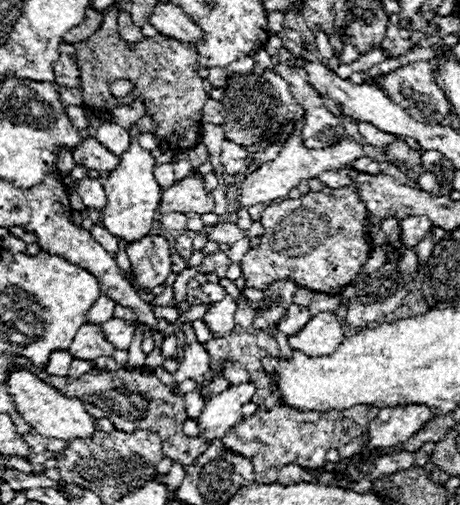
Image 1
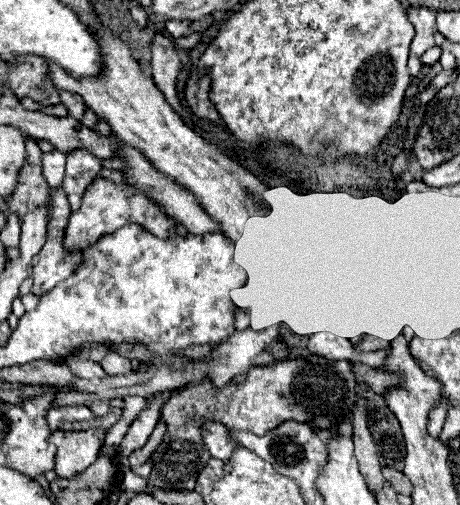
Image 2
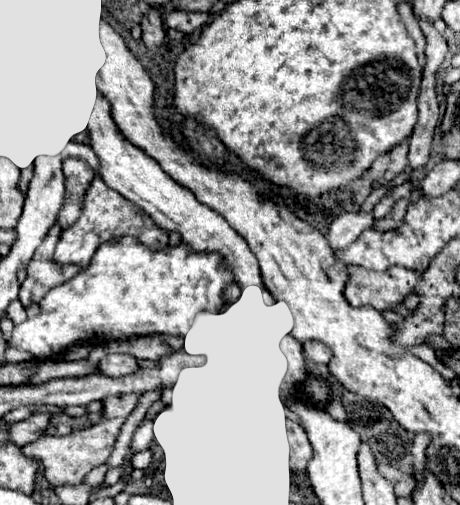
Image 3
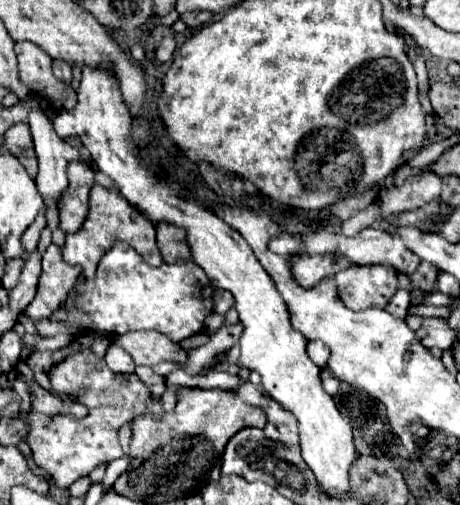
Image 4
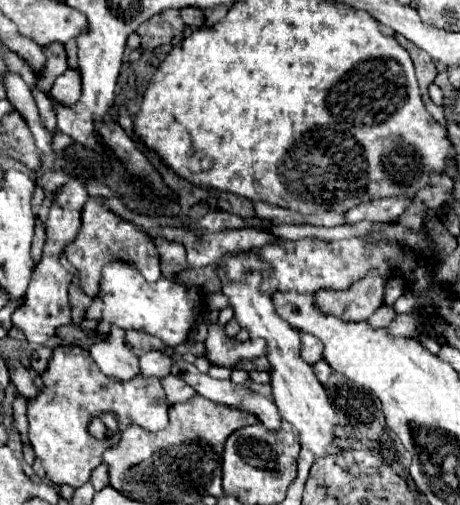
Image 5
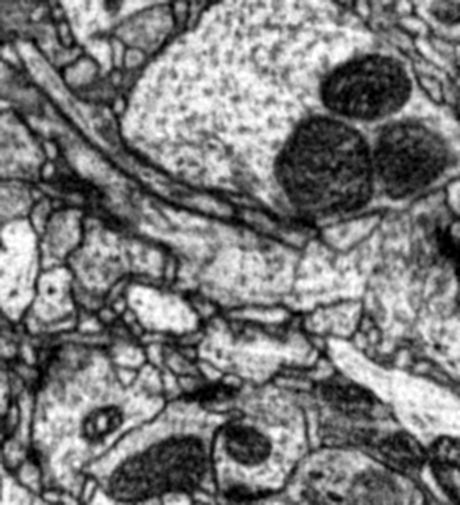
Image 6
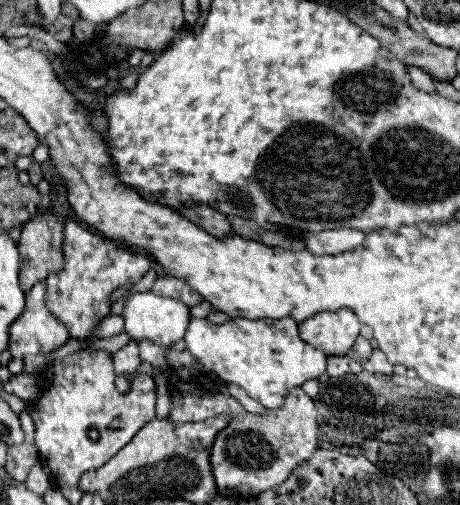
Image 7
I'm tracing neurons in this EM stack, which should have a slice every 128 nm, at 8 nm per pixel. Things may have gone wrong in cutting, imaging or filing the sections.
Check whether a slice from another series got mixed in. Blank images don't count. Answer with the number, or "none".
1

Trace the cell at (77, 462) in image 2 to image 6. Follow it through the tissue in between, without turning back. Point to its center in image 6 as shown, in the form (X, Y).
(77, 385)

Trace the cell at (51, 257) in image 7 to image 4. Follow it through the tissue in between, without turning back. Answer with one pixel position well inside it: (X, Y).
(73, 205)

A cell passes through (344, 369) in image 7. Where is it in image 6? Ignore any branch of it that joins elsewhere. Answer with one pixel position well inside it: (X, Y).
(325, 370)

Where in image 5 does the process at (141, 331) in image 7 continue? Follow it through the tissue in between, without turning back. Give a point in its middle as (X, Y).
(162, 309)

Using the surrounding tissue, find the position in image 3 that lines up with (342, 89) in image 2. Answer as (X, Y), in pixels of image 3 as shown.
(345, 87)

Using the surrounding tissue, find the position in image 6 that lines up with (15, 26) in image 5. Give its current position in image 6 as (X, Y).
(14, 28)

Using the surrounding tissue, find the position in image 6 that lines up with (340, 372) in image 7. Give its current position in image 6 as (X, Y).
(332, 372)

